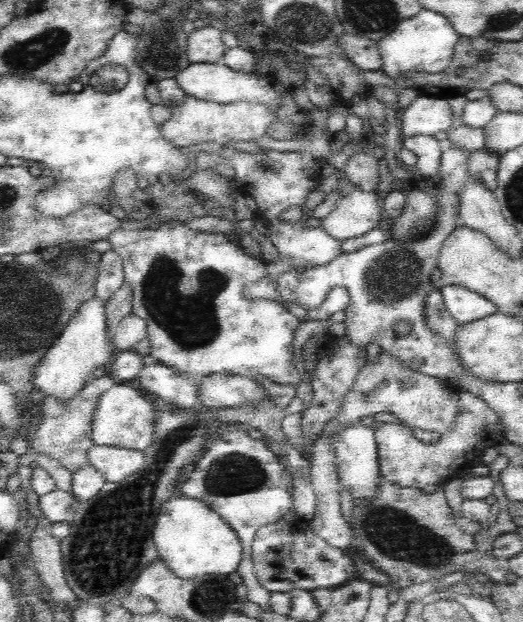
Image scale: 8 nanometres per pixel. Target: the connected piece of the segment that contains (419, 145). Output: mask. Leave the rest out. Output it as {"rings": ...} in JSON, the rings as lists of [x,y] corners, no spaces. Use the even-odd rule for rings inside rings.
{"rings":[[[412,135],[404,137],[401,143],[417,155],[416,167],[425,177],[425,182],[438,173],[442,154],[439,140],[430,135]]]}

